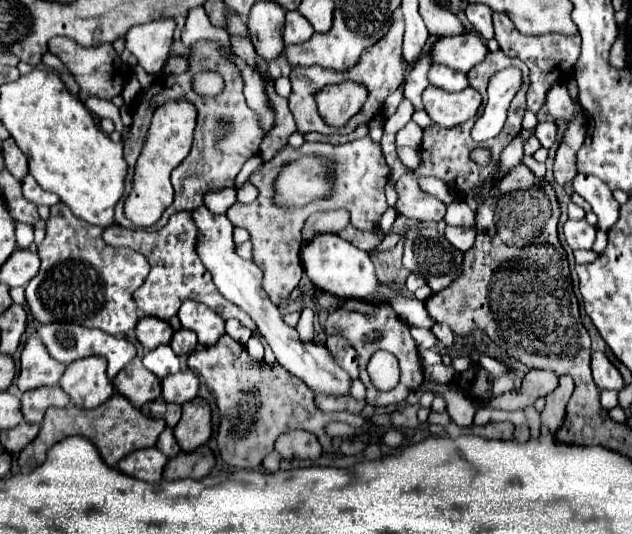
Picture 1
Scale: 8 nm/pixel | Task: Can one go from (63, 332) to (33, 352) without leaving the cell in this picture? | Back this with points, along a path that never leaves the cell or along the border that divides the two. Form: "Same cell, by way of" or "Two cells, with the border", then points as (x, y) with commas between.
Two cells, with the border (35, 334), (37, 334), (37, 336), (42, 340), (42, 343), (46, 346), (48, 353), (56, 361), (59, 361), (60, 363), (65, 363), (67, 366)

